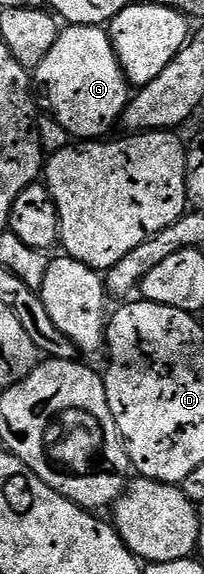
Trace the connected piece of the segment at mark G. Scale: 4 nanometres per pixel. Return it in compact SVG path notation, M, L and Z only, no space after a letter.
M102 25L63 26L48 57L33 68L32 86L37 106L60 121L78 141L98 141L109 136L132 98L132 84L122 69L109 30Z

